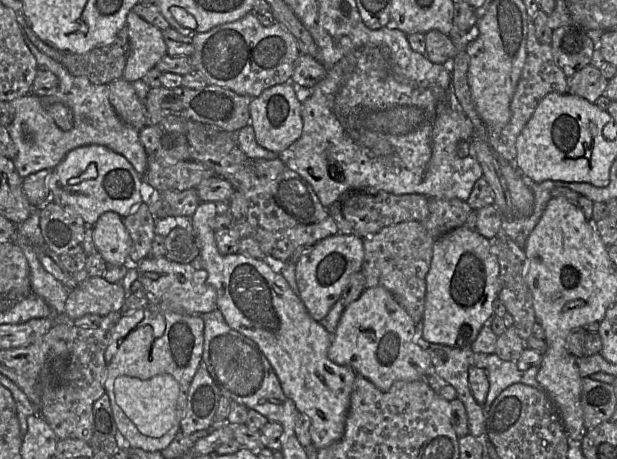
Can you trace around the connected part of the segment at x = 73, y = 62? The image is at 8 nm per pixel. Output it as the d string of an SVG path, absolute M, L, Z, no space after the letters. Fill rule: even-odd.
M125 28L109 45L86 54L60 52L55 60L74 76L84 76L94 84L109 84L123 77L128 51L129 38Z

